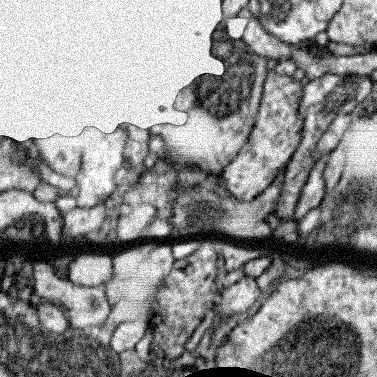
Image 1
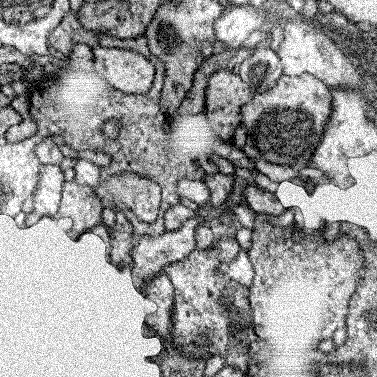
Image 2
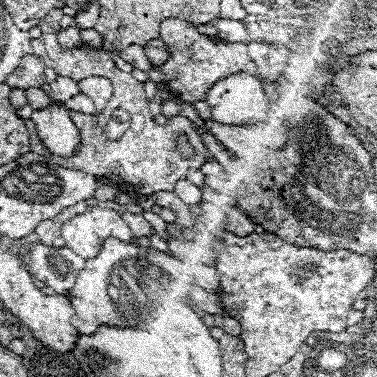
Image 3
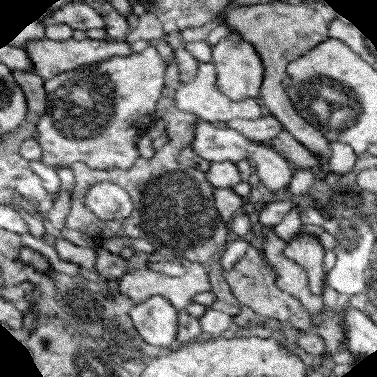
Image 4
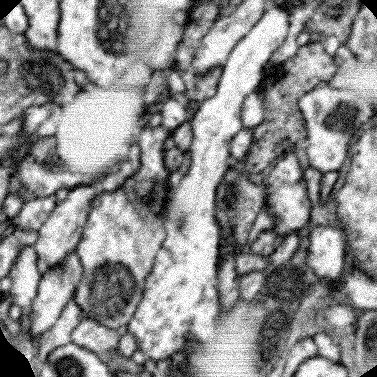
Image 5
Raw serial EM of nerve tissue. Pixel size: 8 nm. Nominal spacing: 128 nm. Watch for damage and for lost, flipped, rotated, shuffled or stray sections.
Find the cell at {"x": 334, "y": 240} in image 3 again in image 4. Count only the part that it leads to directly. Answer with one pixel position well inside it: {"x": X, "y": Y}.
{"x": 305, "y": 250}

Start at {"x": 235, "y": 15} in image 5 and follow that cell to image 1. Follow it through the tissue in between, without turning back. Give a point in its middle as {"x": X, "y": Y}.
{"x": 93, "y": 267}

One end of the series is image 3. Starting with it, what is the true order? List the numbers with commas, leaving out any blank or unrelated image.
3, 2, 4, 1, 5

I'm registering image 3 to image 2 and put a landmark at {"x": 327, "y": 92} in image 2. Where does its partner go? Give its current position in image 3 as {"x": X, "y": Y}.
{"x": 96, "y": 341}

